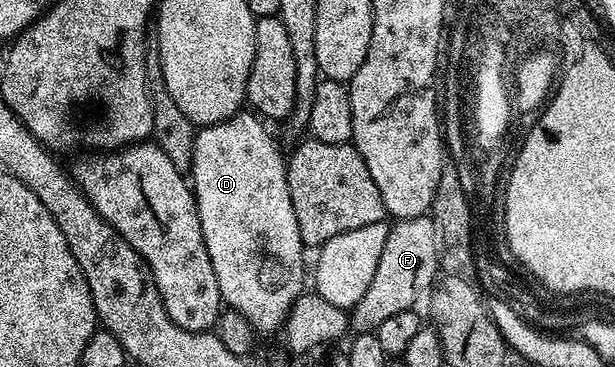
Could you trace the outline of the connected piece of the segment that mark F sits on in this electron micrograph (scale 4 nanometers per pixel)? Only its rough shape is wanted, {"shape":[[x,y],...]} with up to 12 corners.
{"shape":[[431,217],[386,236],[378,268],[350,311],[353,335],[413,309],[437,281]]}

